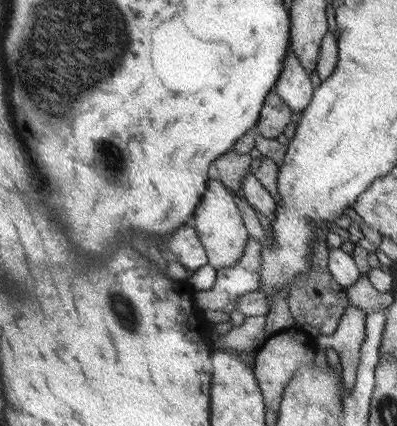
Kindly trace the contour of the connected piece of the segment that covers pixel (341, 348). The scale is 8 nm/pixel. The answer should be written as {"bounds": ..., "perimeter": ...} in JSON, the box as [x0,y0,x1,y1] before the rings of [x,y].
{"bounds":[318,306,367,394],"perimeter":[[[349,306],[344,310],[339,326],[334,335],[328,338],[319,337],[318,347],[322,349],[332,348],[338,354],[342,362],[343,394],[352,391],[356,385],[356,375],[361,358],[360,349],[365,338],[365,321],[367,314],[356,306]]]}

